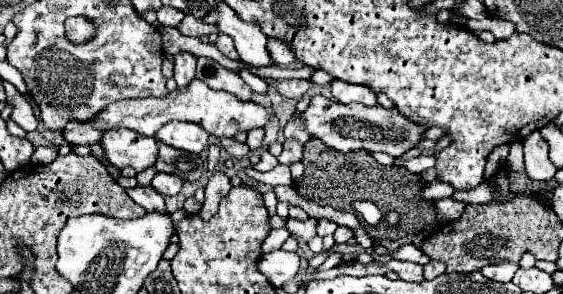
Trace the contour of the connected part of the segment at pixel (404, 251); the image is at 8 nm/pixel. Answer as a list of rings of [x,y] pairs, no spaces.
[[[402,245],[400,249],[394,251],[392,257],[398,259],[398,261],[412,261],[412,263],[418,263],[418,265],[426,265],[430,261],[428,255],[424,255],[416,245]]]

